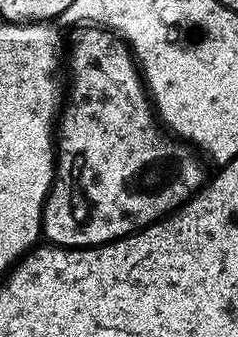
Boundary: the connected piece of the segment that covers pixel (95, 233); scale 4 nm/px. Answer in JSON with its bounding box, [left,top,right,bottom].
[42,25,208,247]

